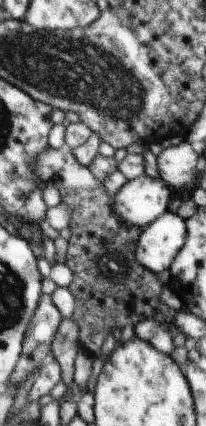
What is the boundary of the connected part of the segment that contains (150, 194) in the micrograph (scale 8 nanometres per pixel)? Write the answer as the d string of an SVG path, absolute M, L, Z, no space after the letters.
M143 174L128 180L113 197L111 206L128 226L144 229L168 211L170 194L170 187L161 178Z

